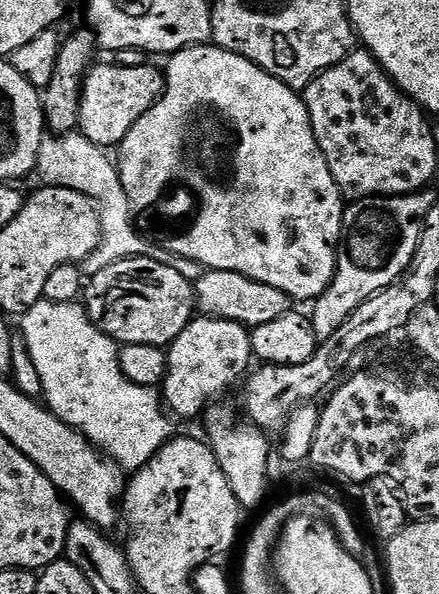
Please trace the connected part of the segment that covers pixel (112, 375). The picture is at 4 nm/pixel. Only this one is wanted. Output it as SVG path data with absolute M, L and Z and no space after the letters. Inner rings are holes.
M39 300L19 317L18 324L19 335L24 337L30 358L38 370L48 411L96 445L121 472L131 474L138 471L146 462L150 462L150 458L154 458L154 454L163 444L173 439L174 420L162 403L161 393L155 387L136 385L123 373L120 365L121 349L116 341L88 316L83 303Z

